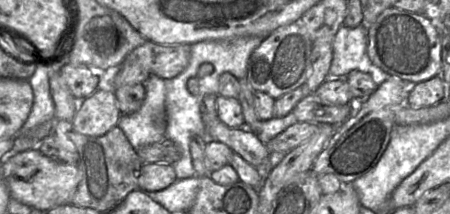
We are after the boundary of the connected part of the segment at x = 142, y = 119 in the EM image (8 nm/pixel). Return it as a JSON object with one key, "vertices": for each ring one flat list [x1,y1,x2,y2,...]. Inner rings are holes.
{"vertices":[[151,74,143,84,146,96,141,108,131,114,122,114,117,124,135,150,166,138,165,80]]}

